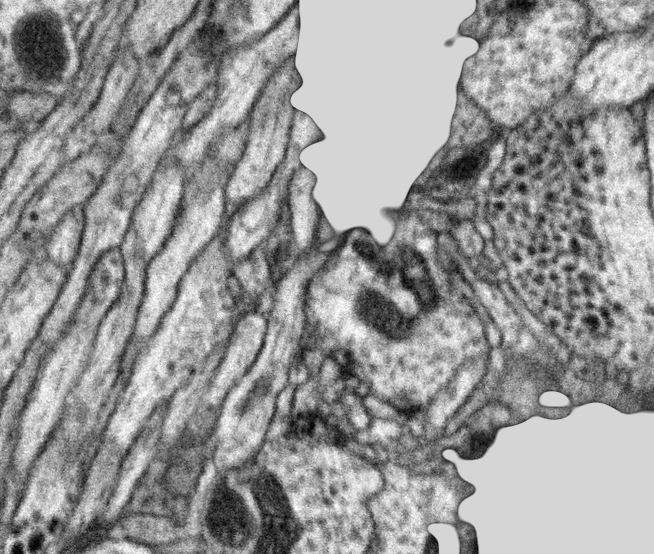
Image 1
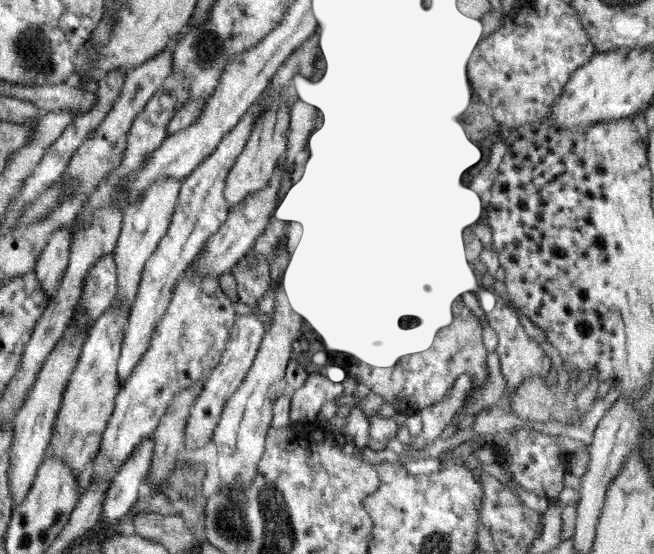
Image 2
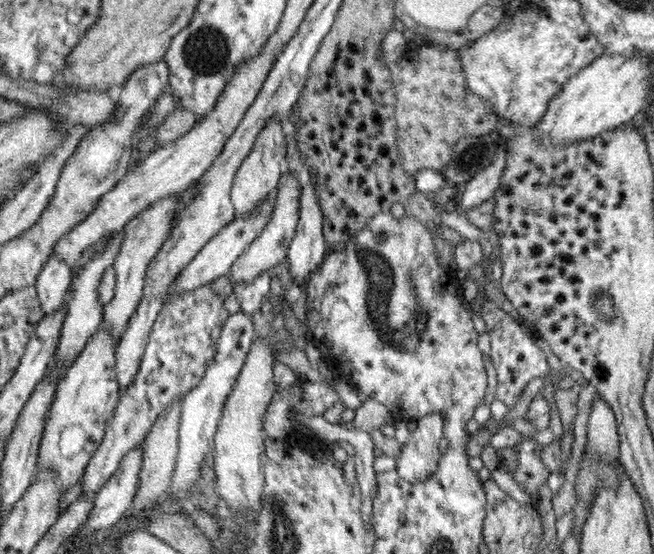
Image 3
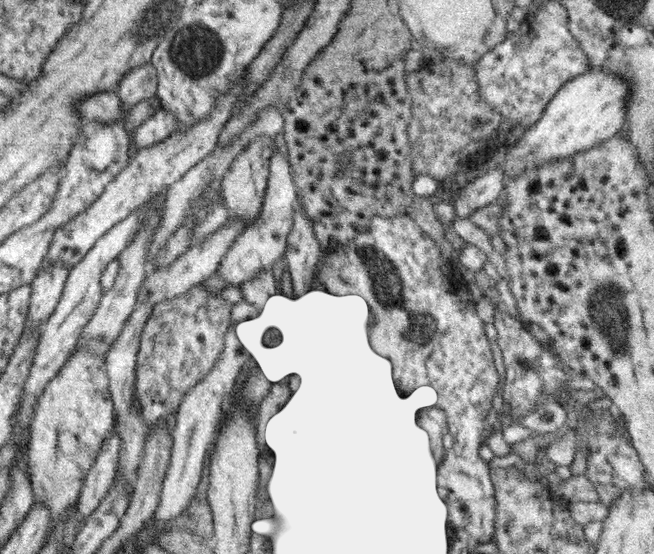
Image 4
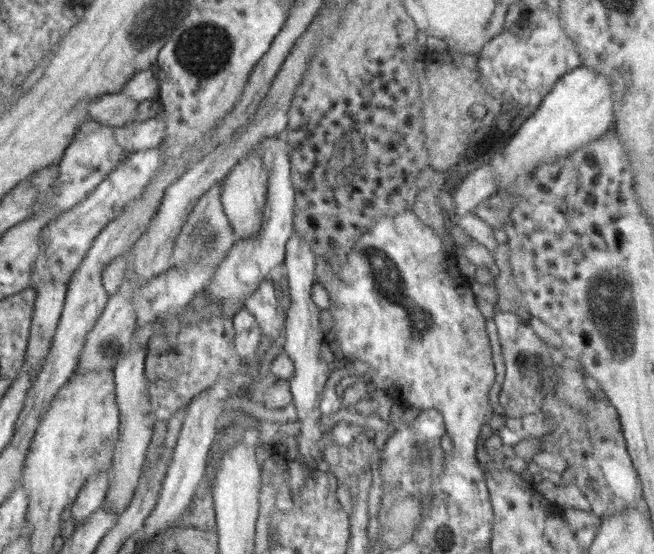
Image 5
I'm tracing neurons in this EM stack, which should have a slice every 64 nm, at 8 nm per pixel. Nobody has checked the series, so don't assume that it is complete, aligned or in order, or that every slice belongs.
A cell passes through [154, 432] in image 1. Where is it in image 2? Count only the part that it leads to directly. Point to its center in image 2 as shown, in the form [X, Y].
[120, 500]

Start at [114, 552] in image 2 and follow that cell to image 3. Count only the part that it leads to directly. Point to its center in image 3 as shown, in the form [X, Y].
[140, 548]

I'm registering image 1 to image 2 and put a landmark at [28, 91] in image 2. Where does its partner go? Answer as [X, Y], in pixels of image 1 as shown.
[35, 84]

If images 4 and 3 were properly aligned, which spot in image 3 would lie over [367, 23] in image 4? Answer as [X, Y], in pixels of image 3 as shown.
[357, 10]

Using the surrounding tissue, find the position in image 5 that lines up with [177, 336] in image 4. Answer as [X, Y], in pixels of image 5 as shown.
[183, 346]

